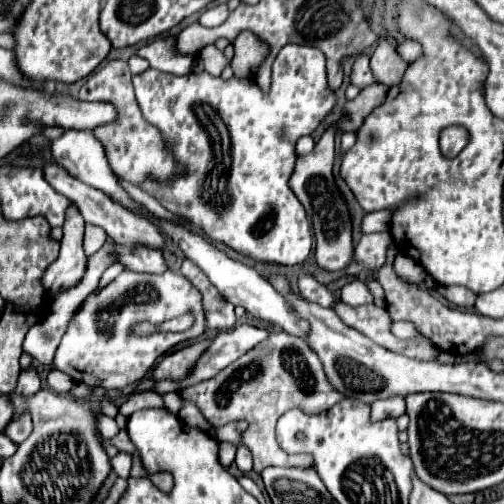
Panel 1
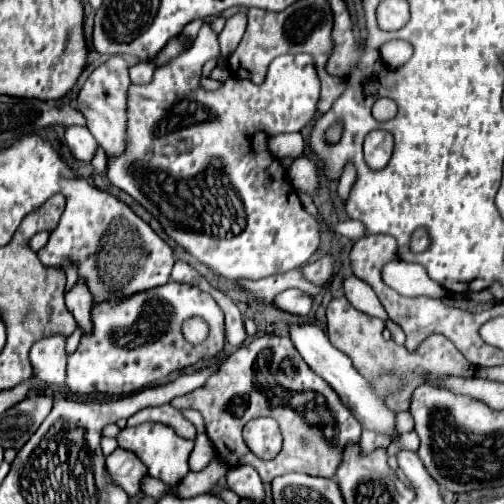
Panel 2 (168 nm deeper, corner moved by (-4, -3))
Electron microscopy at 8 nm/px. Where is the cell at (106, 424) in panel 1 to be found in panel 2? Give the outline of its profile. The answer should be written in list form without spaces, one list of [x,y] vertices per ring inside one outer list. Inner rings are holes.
[[[121,448],[113,450],[105,460],[105,468],[113,484],[123,488],[129,498],[141,492],[141,480],[147,476],[147,466],[133,452]]]

